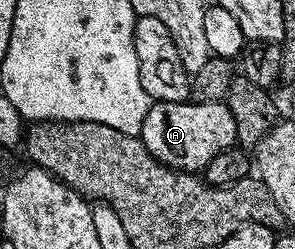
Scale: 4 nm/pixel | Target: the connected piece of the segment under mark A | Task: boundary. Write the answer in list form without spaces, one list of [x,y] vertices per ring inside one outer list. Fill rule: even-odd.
[[[157,101],[145,115],[141,139],[161,163],[183,173],[198,174],[221,151],[236,144],[237,126],[223,101]]]

